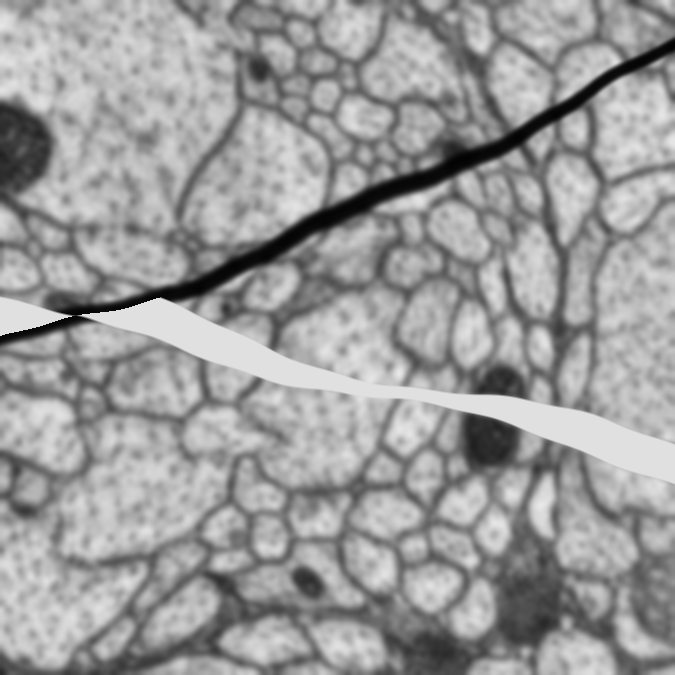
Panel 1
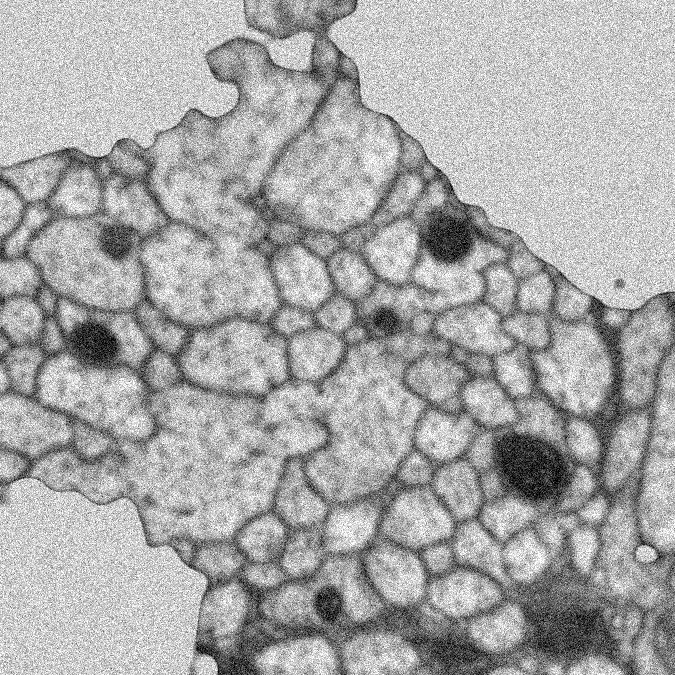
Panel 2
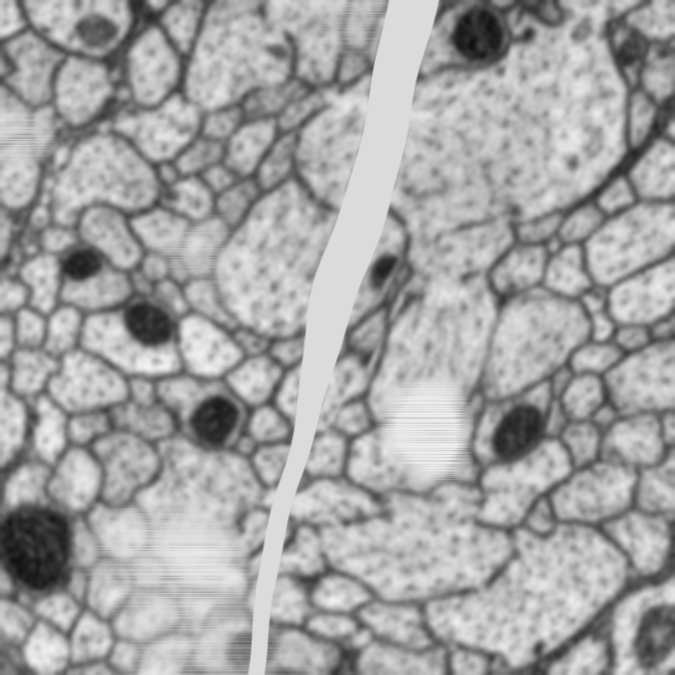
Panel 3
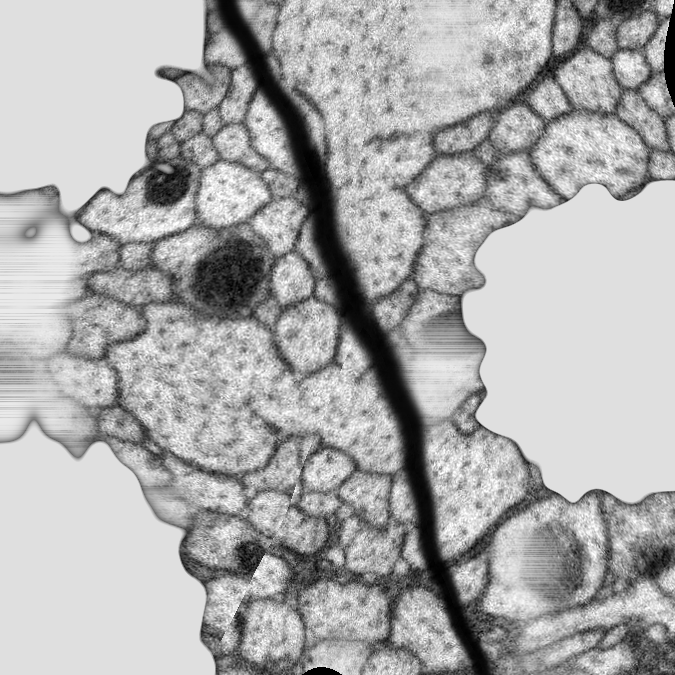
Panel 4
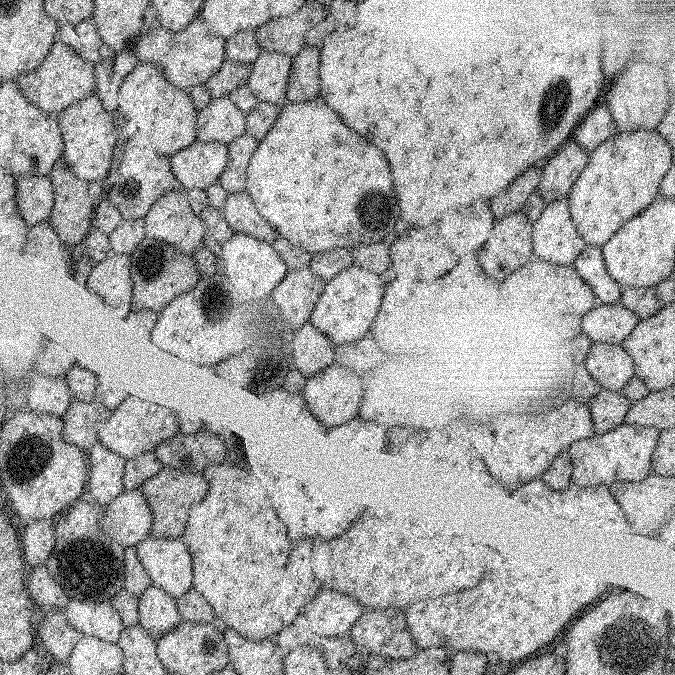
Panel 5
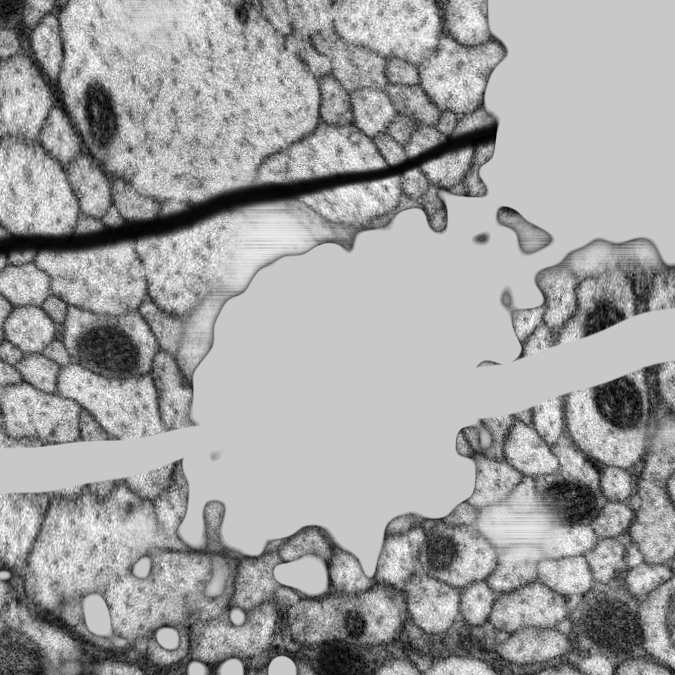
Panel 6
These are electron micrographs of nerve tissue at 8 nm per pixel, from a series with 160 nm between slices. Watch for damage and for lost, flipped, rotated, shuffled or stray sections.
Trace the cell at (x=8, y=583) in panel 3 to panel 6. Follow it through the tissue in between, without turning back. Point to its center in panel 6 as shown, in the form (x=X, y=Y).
(x=610, y=522)

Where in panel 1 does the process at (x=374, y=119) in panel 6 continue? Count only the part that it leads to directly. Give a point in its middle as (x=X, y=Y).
(x=284, y=61)

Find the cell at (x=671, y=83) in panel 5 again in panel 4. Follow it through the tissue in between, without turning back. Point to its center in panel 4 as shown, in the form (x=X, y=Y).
(x=629, y=67)

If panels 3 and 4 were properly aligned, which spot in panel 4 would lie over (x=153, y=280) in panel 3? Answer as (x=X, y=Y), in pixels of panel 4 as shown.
(x=191, y=134)

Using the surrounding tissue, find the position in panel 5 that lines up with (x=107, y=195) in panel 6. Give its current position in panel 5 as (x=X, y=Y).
(x=537, y=186)

